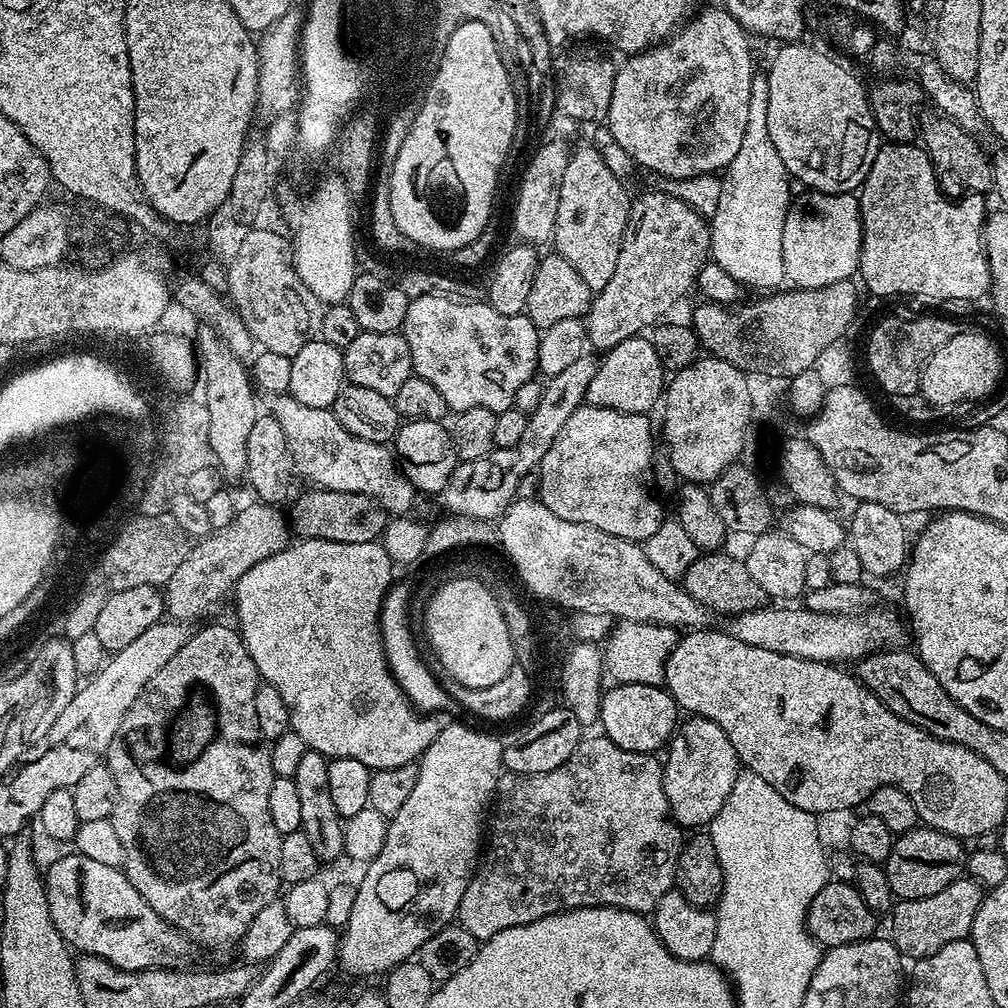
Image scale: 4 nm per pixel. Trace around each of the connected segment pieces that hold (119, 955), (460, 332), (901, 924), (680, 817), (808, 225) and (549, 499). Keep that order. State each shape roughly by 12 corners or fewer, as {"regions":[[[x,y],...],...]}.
{"regions":[[[60,856],[50,918],[77,953],[179,969],[190,941],[120,868]],[[409,300],[413,373],[453,413],[511,408],[537,375],[527,314]],[[961,878],[896,900],[890,939],[913,961],[971,937],[984,901]],[[695,714],[662,760],[673,820],[700,830],[742,765],[726,730]],[[809,191],[782,226],[798,288],[852,280],[860,201]],[[590,403],[538,465],[540,503],[643,542],[652,424]]]}

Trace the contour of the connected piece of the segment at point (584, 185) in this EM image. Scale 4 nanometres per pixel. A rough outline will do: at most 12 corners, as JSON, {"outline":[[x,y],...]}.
{"outline":[[596,147],[562,174],[555,255],[592,293],[628,225],[625,181]]}

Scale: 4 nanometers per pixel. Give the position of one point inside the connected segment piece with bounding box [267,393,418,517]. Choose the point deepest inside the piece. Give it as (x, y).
(322, 450)

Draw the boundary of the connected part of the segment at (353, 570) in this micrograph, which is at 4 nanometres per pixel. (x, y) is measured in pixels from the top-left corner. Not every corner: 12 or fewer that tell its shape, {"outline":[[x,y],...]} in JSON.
{"outline":[[300,538],[234,589],[308,750],[417,763],[388,668],[383,545]]}

